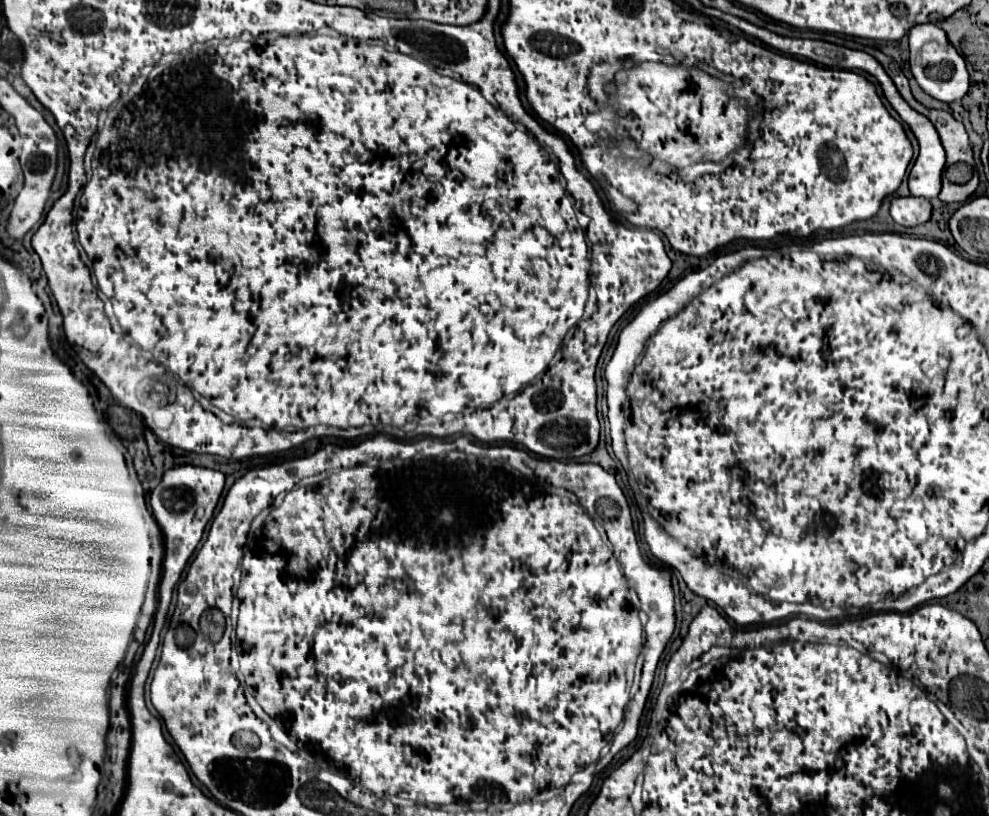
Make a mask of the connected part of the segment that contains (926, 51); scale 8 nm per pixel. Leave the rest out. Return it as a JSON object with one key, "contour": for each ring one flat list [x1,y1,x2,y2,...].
{"contour":[[923,23,909,31,909,63,911,73,917,81,917,85,933,99,953,103,961,101,969,89,969,73,965,67,963,57,955,51,955,47,949,43,943,29,939,29,935,23]]}

